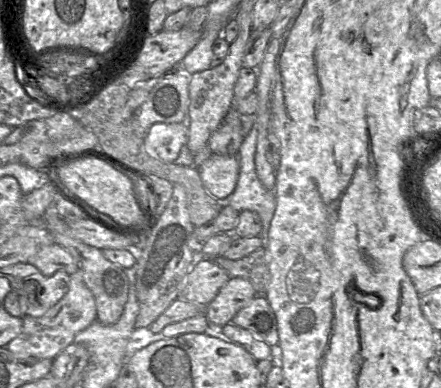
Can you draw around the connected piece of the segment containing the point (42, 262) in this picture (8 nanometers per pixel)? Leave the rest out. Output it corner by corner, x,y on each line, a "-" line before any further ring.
57,243
41,247
27,263
34,265
45,276
51,276
59,270
71,275
79,270
73,256

